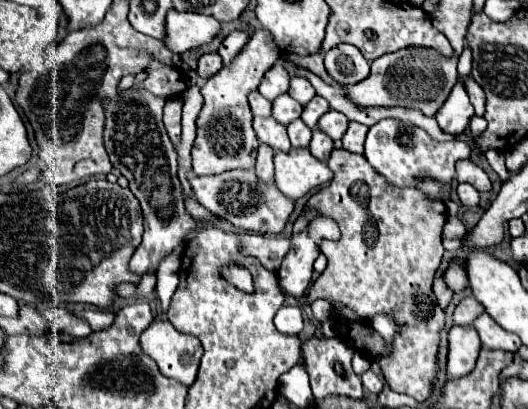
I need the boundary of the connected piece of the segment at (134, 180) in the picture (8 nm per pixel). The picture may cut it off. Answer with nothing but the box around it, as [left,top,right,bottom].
[105,90,197,276]

